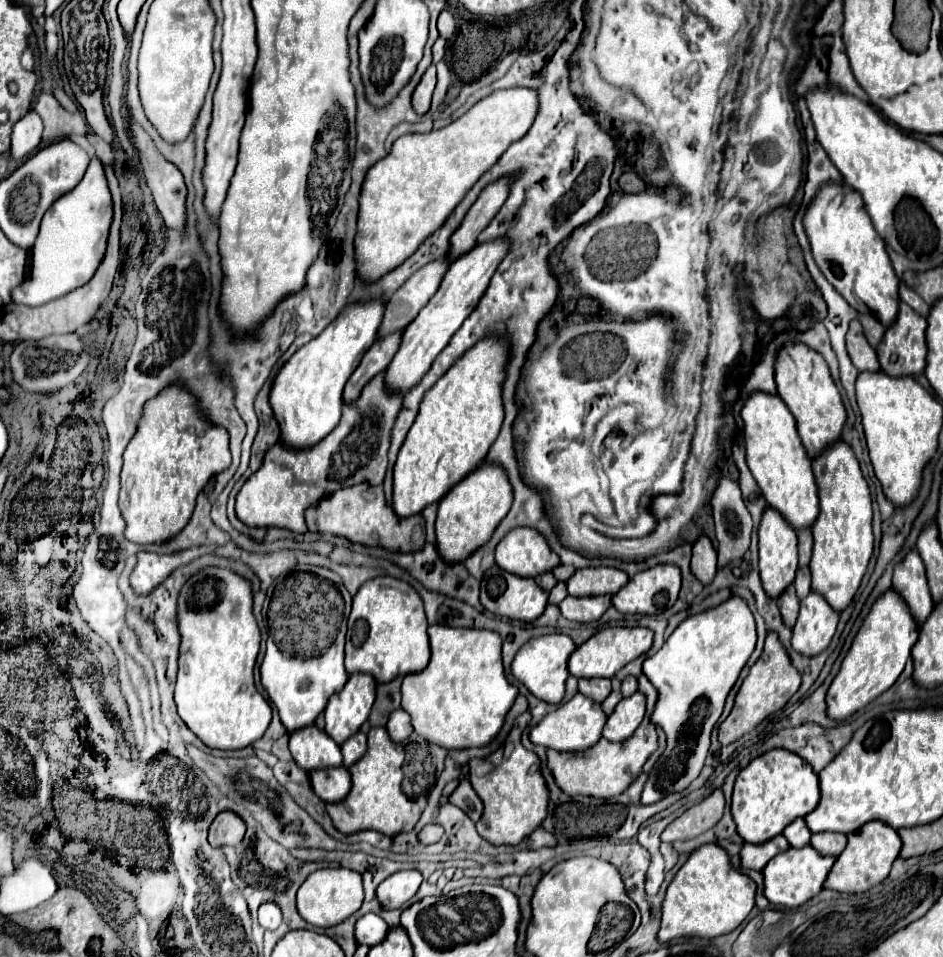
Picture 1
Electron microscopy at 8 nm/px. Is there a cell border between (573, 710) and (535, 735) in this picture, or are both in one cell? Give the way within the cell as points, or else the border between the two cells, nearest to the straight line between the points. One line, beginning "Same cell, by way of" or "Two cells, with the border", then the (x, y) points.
Same cell, by way of (558, 729)

